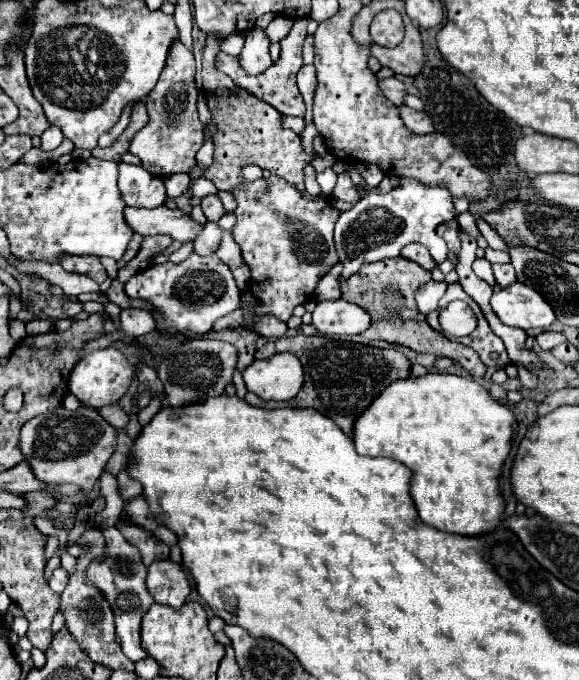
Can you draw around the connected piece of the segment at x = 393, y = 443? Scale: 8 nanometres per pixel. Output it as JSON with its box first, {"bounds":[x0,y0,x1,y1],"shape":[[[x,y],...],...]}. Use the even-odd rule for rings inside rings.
{"bounds":[354,374,516,534],"shape":[[[424,374],[406,380],[394,380],[354,422],[354,446],[362,456],[388,456],[412,470],[410,492],[418,516],[424,524],[450,534],[480,534],[498,526],[504,500],[498,494],[498,474],[510,452],[516,420],[512,410],[494,400],[476,380],[456,374]]]}

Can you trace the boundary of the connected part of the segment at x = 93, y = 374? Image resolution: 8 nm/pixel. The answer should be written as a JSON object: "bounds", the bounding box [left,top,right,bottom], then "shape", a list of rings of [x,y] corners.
{"bounds":[70,348,134,408],"shape":[[[112,348],[98,350],[90,356],[84,356],[72,368],[70,392],[86,406],[92,406],[92,408],[110,406],[110,404],[116,404],[124,396],[128,384],[132,382],[132,376],[134,376],[134,364],[130,364],[124,354],[120,354],[118,350],[112,350]]]}

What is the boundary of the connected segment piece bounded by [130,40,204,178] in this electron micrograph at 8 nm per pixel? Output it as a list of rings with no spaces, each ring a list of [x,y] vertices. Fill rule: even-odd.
[[[176,40],[170,46],[168,60],[156,88],[146,96],[150,122],[130,142],[130,152],[142,160],[142,166],[150,174],[166,178],[170,174],[190,172],[190,168],[196,164],[196,152],[204,144],[204,126],[198,118],[196,102],[198,88],[194,82],[194,56],[180,40]]]

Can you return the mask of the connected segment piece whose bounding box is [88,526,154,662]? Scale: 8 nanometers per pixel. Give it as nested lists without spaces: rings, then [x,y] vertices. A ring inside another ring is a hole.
[[[114,526],[106,528],[104,538],[108,540],[108,556],[104,556],[100,564],[92,564],[92,568],[88,568],[88,580],[92,580],[92,584],[96,584],[96,588],[104,592],[104,596],[108,596],[108,602],[112,604],[112,610],[116,616],[116,634],[122,642],[122,650],[130,660],[138,662],[148,656],[140,644],[140,622],[144,612],[154,602],[152,596],[148,596],[146,584],[144,584],[144,576],[148,570],[140,560],[140,552],[136,552],[136,548],[132,548],[124,540],[118,528]]]

